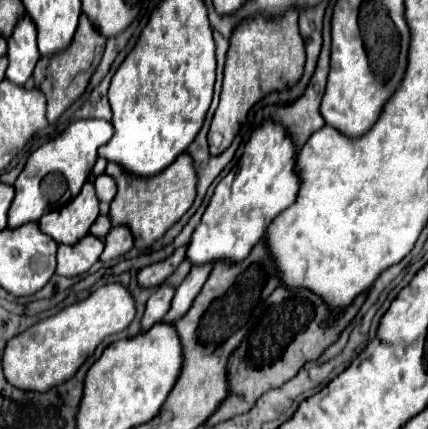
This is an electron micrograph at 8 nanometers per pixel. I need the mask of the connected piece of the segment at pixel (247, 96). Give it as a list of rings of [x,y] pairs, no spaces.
[[[294,10],[274,22],[246,20],[234,30],[226,54],[220,104],[208,132],[212,156],[222,154],[232,144],[240,126],[246,122],[244,114],[248,114],[262,96],[292,88],[300,82],[304,74],[304,58],[304,42],[298,34],[298,12]]]

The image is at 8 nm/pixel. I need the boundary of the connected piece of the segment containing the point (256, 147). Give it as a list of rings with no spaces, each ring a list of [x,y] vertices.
[[[262,122],[250,136],[242,158],[220,180],[208,208],[188,244],[186,258],[192,266],[242,262],[258,244],[274,218],[294,204],[300,180],[294,172],[294,146],[286,130],[276,122]]]

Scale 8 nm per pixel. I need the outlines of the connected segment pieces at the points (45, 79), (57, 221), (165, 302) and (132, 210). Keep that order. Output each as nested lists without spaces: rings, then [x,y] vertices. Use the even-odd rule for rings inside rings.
[[[82,14],[70,48],[66,48],[64,52],[60,52],[56,56],[40,58],[40,62],[36,64],[36,70],[34,70],[34,84],[38,90],[42,90],[42,94],[48,100],[48,122],[50,124],[54,124],[84,94],[94,70],[98,68],[98,64],[102,60],[104,48],[106,48],[106,38],[100,32],[96,32],[96,28],[90,24],[90,20]]]
[[[86,182],[82,192],[70,204],[42,216],[42,220],[38,220],[38,226],[58,244],[74,246],[80,238],[88,234],[96,218],[98,218],[98,198],[94,194],[94,184]]]
[[[162,284],[162,286],[158,286],[158,290],[148,298],[148,302],[146,302],[146,312],[144,312],[142,324],[140,324],[140,326],[142,326],[142,332],[146,332],[146,330],[150,330],[154,324],[162,322],[162,316],[164,316],[164,314],[168,312],[168,308],[170,308],[172,296],[174,296],[174,288]]]
[[[188,154],[178,156],[178,160],[170,164],[166,172],[152,176],[152,180],[128,176],[128,172],[124,172],[118,164],[108,164],[106,174],[112,176],[118,184],[118,194],[110,204],[112,226],[128,226],[138,250],[146,250],[158,242],[168,232],[168,228],[172,228],[172,224],[182,218],[182,214],[192,206],[196,198],[196,172]]]

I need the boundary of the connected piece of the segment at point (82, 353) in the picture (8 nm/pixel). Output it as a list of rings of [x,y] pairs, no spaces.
[[[108,284],[92,292],[86,300],[76,302],[56,316],[50,316],[22,334],[8,340],[4,348],[4,378],[20,390],[48,392],[54,386],[70,380],[78,368],[94,354],[96,346],[110,334],[122,332],[134,320],[136,308],[130,292],[120,284]]]

